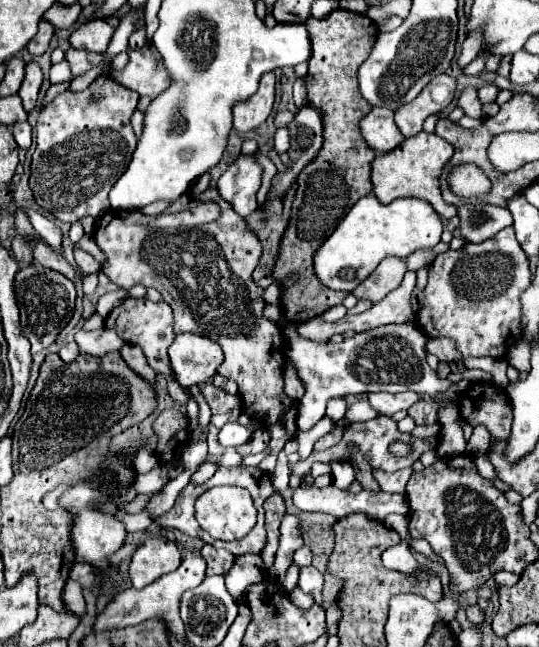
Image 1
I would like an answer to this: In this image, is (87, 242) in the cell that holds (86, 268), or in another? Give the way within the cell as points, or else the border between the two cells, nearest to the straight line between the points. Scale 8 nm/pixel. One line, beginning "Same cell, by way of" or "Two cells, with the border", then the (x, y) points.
Two cells, with the border (76, 247), (82, 248), (85, 252), (91, 254), (99, 262), (102, 269)

